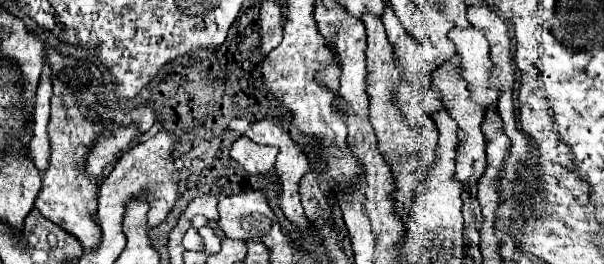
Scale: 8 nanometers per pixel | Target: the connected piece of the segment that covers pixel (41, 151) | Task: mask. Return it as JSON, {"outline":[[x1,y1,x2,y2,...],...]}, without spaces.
{"outline":[[42,99,36,107,34,123,30,127,30,161,38,165,38,171,44,175,48,165,48,117,50,117,50,99]]}

